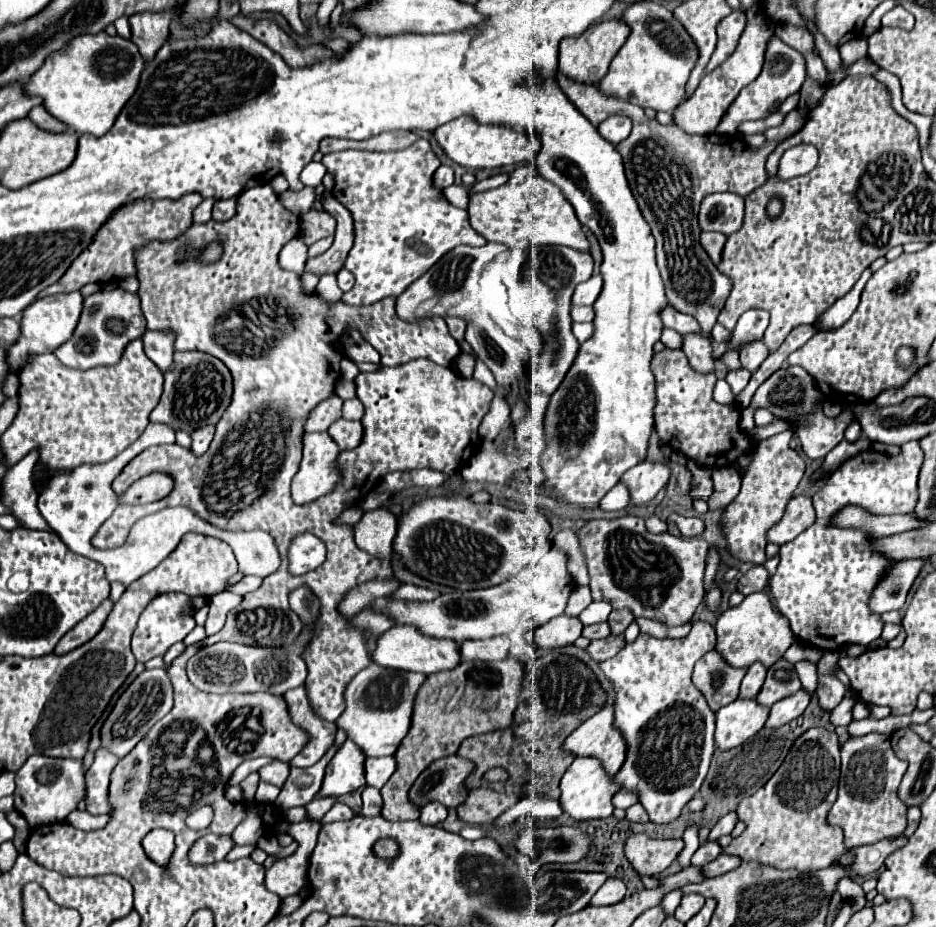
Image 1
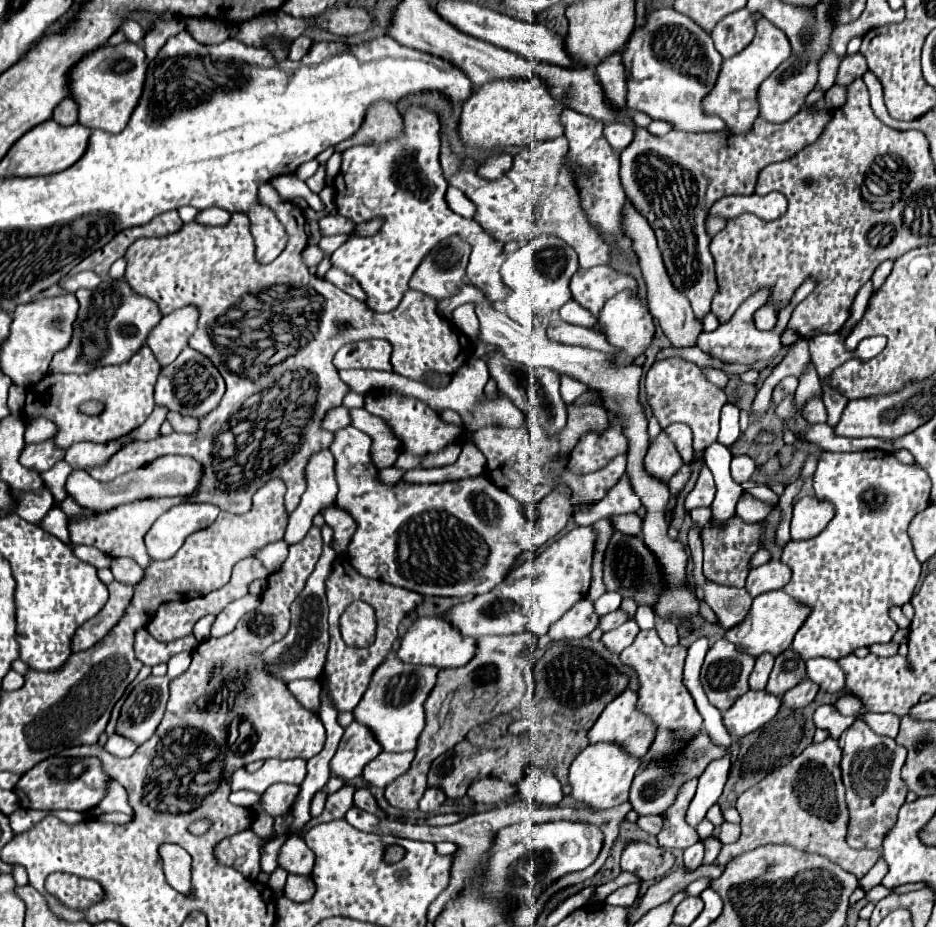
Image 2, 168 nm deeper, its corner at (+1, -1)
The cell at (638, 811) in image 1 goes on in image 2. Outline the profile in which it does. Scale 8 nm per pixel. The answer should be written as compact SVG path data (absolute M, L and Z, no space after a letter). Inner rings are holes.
M641 816L637 826L643 828L645 832L657 836L657 832L661 832L661 828L663 828L663 816Z

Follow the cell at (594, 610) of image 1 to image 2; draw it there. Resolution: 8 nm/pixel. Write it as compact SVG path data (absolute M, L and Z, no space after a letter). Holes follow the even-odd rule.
M607 592L607 594L603 594L603 596L595 602L595 610L597 610L599 616L605 616L605 614L617 610L617 608L621 606L621 600L623 600L623 598L617 596L617 592Z

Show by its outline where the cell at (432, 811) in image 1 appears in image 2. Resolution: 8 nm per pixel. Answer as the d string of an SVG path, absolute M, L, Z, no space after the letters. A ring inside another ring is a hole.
M427 788L419 802L419 808L429 814L429 812L437 810L445 800L447 800L447 796L445 796L445 792L441 792L441 788Z

